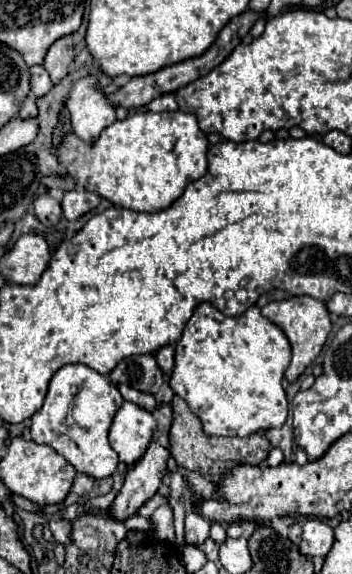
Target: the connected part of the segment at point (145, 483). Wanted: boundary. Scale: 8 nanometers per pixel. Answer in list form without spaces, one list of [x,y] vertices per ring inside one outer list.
[[[159,403],[159,407],[153,411],[153,415],[155,415],[155,419],[157,419],[157,429],[155,429],[155,433],[153,433],[153,439],[151,439],[151,443],[149,443],[149,449],[147,449],[145,455],[129,469],[121,491],[117,493],[115,501],[113,501],[111,507],[109,507],[109,515],[111,515],[113,519],[125,521],[125,519],[133,517],[133,515],[139,511],[139,507],[141,507],[145,501],[149,501],[149,499],[157,493],[157,489],[161,487],[163,477],[165,477],[165,473],[167,473],[167,459],[169,459],[169,427],[171,427],[171,421],[173,421],[173,411],[171,411],[171,407],[169,407],[167,403]]]

